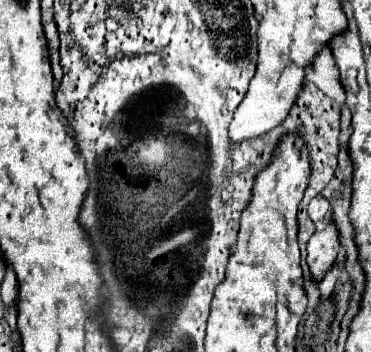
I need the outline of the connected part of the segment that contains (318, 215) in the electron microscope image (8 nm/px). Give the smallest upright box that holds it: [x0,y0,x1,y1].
[308,195,330,223]

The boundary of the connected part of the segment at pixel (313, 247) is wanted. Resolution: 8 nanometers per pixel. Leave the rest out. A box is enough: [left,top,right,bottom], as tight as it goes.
[308,221,340,281]

